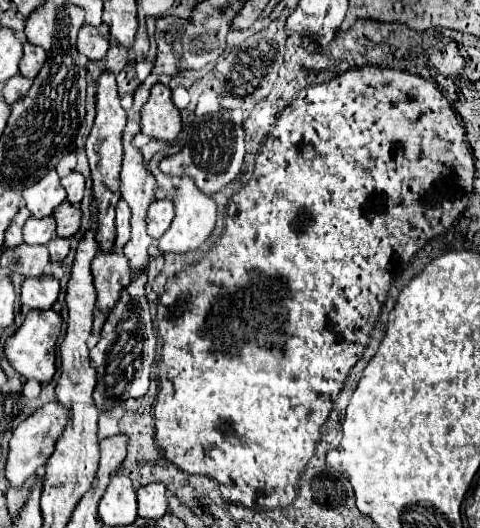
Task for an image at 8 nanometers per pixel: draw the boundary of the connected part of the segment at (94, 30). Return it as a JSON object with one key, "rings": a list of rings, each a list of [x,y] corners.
{"rings":[[[103,23],[99,27],[83,25],[77,39],[77,51],[89,61],[99,61],[109,49],[109,27]]]}

